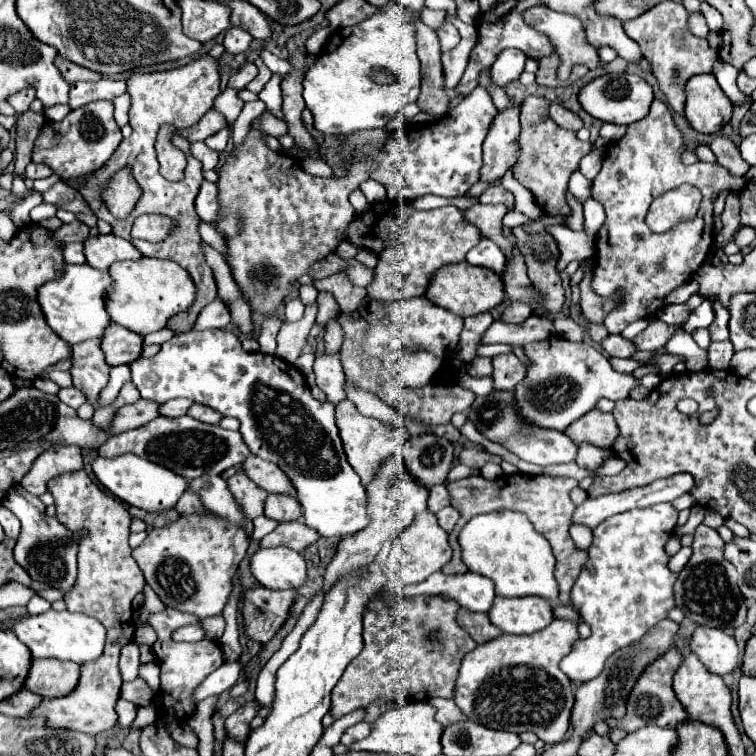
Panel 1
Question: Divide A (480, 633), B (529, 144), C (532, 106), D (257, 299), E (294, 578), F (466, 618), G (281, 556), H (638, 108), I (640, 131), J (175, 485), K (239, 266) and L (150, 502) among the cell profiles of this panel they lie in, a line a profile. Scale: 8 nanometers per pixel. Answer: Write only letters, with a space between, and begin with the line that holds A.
A F
B C
D K
E G
H
I
J L

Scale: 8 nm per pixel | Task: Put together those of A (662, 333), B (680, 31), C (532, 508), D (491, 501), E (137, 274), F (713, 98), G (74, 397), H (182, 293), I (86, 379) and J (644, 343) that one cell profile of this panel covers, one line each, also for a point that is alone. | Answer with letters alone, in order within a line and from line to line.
A J
B
C D
E H
F
G
I

